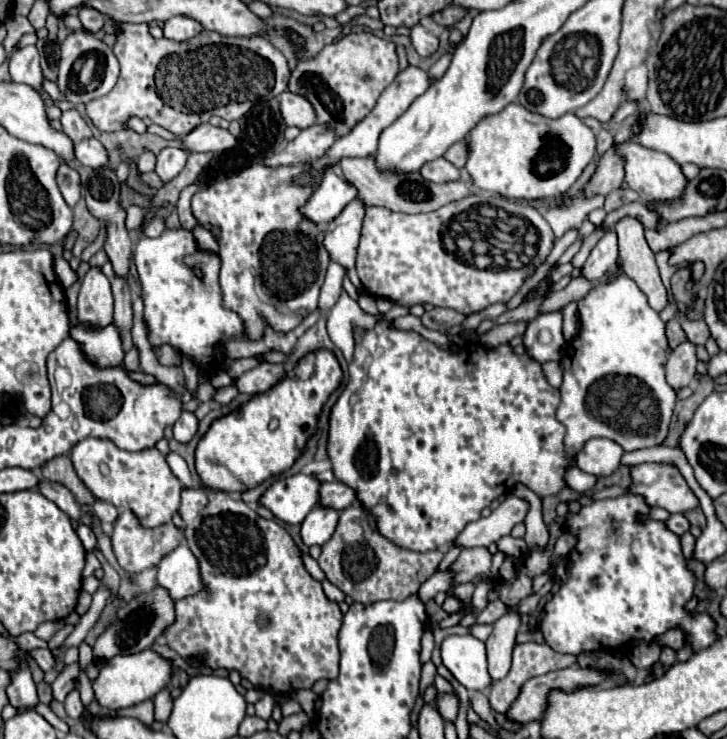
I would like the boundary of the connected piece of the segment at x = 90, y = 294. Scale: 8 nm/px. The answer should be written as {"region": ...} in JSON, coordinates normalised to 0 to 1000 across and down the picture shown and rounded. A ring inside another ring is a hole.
{"region":[[[125,360],[111,382],[109,395],[109,436],[142,444],[155,436],[155,398],[147,373],[136,360]]]}

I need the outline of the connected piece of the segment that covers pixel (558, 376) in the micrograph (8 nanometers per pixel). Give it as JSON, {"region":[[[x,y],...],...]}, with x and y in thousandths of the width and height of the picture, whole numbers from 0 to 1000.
{"region":[[[755,488],[746,494],[746,499],[755,520],[762,525],[769,525],[774,516],[774,502],[772,501],[770,491]]]}

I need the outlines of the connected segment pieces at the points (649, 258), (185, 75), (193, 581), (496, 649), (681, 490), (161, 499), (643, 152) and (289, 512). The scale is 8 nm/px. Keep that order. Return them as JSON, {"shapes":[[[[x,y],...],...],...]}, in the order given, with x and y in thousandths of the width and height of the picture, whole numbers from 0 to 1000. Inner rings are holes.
{"shapes":[[[[857,292],[846,303],[851,319],[851,360],[860,373],[873,379],[879,392],[890,401],[893,414],[909,422],[917,414],[917,390],[909,382],[901,344],[887,325],[887,309],[871,292]]],[[[158,30],[161,38],[161,54],[155,60],[155,70],[166,87],[166,100],[158,114],[158,119],[133,135],[125,135],[117,143],[120,157],[136,176],[158,179],[166,176],[169,168],[180,160],[205,160],[210,168],[224,171],[241,184],[254,184],[257,179],[268,176],[274,168],[285,165],[290,157],[290,168],[301,173],[315,173],[312,162],[326,162],[337,157],[348,138],[354,135],[373,135],[384,130],[387,124],[395,122],[398,111],[398,87],[395,78],[362,49],[307,49],[301,43],[285,43],[279,41],[274,49],[254,54],[254,57],[241,57],[230,51],[210,51],[205,46],[202,32],[164,32]]],[[[257,736],[243,739],[232,752],[227,752],[216,769],[216,790],[230,796],[235,809],[246,812],[265,806],[279,798],[279,785],[274,779],[274,758],[257,742]]],[[[711,820],[697,823],[697,828],[678,844],[678,855],[670,863],[670,890],[673,912],[678,920],[689,920],[703,904],[703,882],[708,874],[708,861],[717,847],[717,831]]],[[[879,628],[871,631],[868,644],[871,655],[865,658],[865,666],[887,671],[893,685],[909,685],[923,696],[948,693],[961,685],[959,671],[928,631]]],[[[117,593],[98,606],[98,622],[109,647],[136,677],[183,690],[202,714],[235,706],[235,698],[246,690],[246,668],[252,658],[235,641],[227,617],[216,606],[172,612],[150,595]]],[[[860,192],[860,195],[849,198],[849,206],[854,211],[860,211],[860,217],[862,217],[862,222],[860,222],[862,249],[879,263],[879,268],[884,273],[915,276],[915,273],[934,271],[939,265],[942,252],[945,252],[945,241],[937,233],[937,225],[928,217],[923,217],[923,211],[904,206],[904,203],[893,203],[876,192]]],[[[406,641],[381,650],[356,677],[384,704],[395,709],[414,709],[420,698],[439,682],[442,652],[428,641]]]]}

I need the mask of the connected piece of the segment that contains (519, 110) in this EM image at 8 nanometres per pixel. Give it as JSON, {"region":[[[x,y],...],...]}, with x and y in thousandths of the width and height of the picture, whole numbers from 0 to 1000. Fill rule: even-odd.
{"region":[[[703,138],[684,154],[667,157],[642,184],[642,222],[640,230],[651,246],[670,260],[684,260],[703,271],[747,271],[777,263],[802,227],[818,211],[818,181],[791,154],[777,154],[766,162],[725,152],[714,138]],[[755,195],[755,211],[744,211]],[[747,214],[750,241],[736,235],[736,222]]]}

